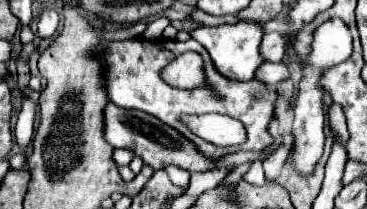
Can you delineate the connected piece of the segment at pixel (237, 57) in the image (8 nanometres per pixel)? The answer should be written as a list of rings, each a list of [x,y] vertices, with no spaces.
[[[236,22],[236,24],[218,24],[218,26],[198,26],[190,32],[194,40],[198,40],[212,56],[216,68],[220,74],[232,80],[250,80],[254,78],[254,72],[260,64],[264,64],[264,58],[260,54],[260,42],[264,36],[264,30],[258,22]]]

